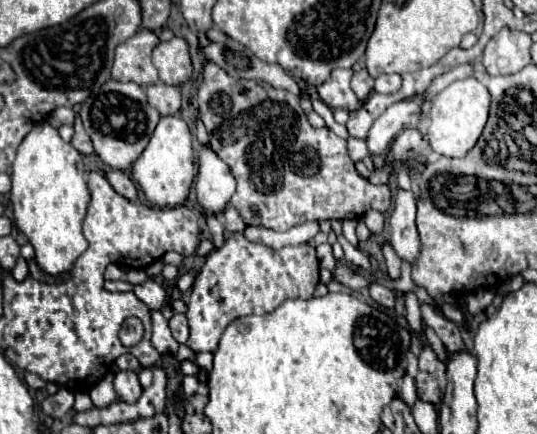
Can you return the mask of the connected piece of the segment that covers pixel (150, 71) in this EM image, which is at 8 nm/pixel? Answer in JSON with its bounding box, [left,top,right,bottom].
[113,29,159,85]

